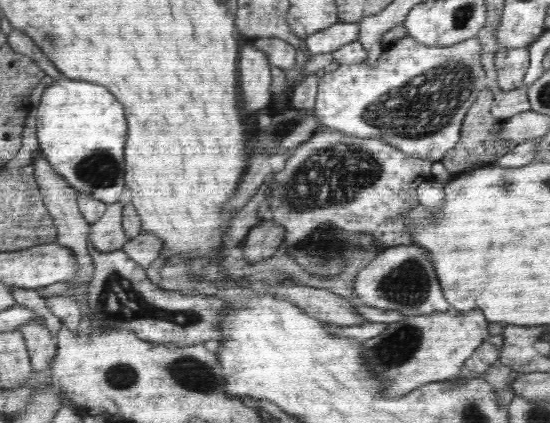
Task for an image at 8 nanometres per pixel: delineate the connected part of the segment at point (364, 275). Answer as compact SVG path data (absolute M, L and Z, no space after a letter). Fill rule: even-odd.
M401 244L383 250L357 273L352 284L354 296L365 306L394 310L409 318L447 312L451 305L439 288L439 281L427 254L424 248L416 244Z

